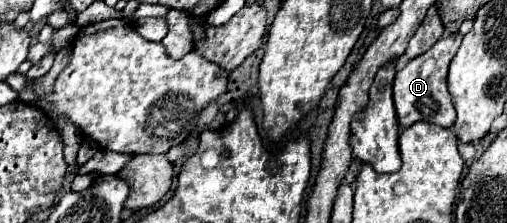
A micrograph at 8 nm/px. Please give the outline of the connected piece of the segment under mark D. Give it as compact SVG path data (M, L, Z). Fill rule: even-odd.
M450 33L434 43L426 53L410 59L406 67L402 67L396 73L394 79L394 107L396 115L402 127L412 125L412 121L426 121L440 127L452 127L456 119L456 111L452 107L452 99L446 87L446 75L448 75L448 63L452 61L454 53L458 51L462 41L462 33Z

